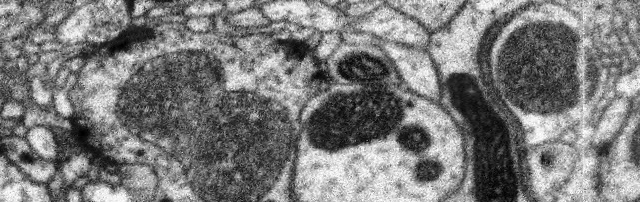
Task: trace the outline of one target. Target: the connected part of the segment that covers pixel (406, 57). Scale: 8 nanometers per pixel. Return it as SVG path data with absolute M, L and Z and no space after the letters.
M382 40L380 46L393 61L404 86L423 98L439 103L442 84L430 54L425 50Z

